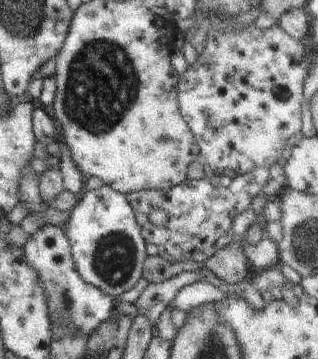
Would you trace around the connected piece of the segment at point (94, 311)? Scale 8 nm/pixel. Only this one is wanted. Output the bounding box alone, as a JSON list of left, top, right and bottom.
[22,224,115,336]

